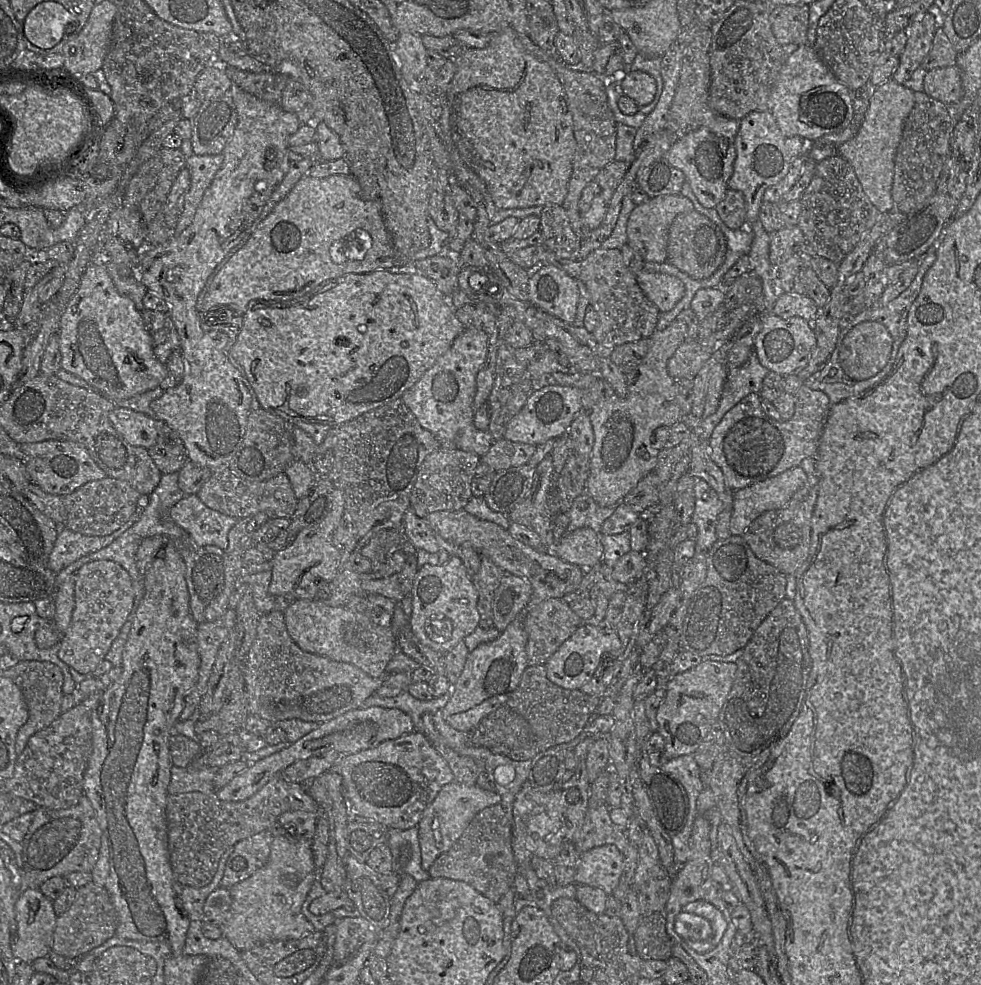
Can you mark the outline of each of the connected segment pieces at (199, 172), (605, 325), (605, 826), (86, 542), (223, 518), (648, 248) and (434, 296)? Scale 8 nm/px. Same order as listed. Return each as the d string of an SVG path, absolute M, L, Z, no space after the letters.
M222 153L217 155L192 154L186 159L185 167L190 172L191 183L185 197L182 214L174 231L174 237L178 237L192 223L203 195L220 169L223 160Z
M598 248L590 252L580 261L563 259L552 251L546 250L541 256L539 265L553 265L564 270L570 276L585 284L589 293L590 304L598 314L598 324L592 335L598 344L616 347L624 343L635 342L649 338L656 330L660 310L654 305L641 290L636 276L624 264L622 253L619 249Z
M607 805L589 806L584 824L573 838L575 849L582 853L605 844L615 845L621 853L630 841L625 830L621 830L611 820Z
M140 510L113 533L105 536L89 536L61 527L49 556L47 566L59 574L79 558L102 549L128 530L140 519Z
M197 494L185 495L169 510L169 518L190 537L196 548L214 545L226 550L228 533L239 518L207 507Z
M681 194L661 195L636 205L627 222L627 244L637 251L646 262L665 262L667 260L667 241L670 225L678 214L692 210L694 210L692 202Z
M376 270L370 273L346 274L326 280L305 295L293 300L252 300L243 314L243 325L229 355L243 368L246 378L254 390L260 407L290 424L298 422L321 423L341 426L360 415L386 405L402 397L437 359L445 354L453 341L466 328L457 318L451 297L447 298L427 276L420 272L390 272Z

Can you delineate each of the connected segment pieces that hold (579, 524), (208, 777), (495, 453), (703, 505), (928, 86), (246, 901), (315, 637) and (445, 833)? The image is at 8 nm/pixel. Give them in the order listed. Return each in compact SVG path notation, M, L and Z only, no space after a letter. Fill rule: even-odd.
M584 491L581 495L575 498L572 507L567 513L567 516L570 518L570 524L567 528L567 532L572 532L578 528L589 527L595 532L601 533L604 521L614 513L619 505L620 503L615 506L601 507L593 500L587 491Z
M192 766L170 767L170 783L168 793L170 795L182 794L187 792L210 793L215 790L214 777L219 767L206 767L195 769Z
M506 439L495 440L489 451L481 456L481 462L495 471L519 467L529 462L536 451L533 444L513 442Z
M711 489L706 499L696 499L692 523L698 528L696 553L708 553L718 540L716 522L723 510L723 504L717 493Z
M949 65L927 70L924 92L944 103L960 102L964 92L958 66Z
M274 836L267 862L250 877L229 888L231 913L220 927L222 936L236 949L244 951L262 942L294 940L314 932L314 927L301 914L301 906L318 871L313 861L311 841Z
M302 599L290 603L283 612L290 637L303 651L352 664L371 677L381 676L393 655L399 651L390 627L378 624L354 634L354 638L346 642L344 636L355 625L355 615L345 606L332 607L316 599Z
M452 781L444 785L425 807L416 825L422 869L428 872L436 858L451 848L478 812L500 802L501 796L497 792L482 789L476 784L467 786Z

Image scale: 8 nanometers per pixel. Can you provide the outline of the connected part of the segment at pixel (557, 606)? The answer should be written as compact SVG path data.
M548 598L529 606L522 613L527 633L526 653L529 666L545 665L583 623L568 603L558 598Z

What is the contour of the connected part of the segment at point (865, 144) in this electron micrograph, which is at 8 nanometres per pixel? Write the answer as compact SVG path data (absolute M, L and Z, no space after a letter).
M892 78L874 87L869 106L857 134L837 147L837 154L854 168L865 194L880 213L894 208L892 186L895 157L902 138L904 121L915 104L914 91Z

